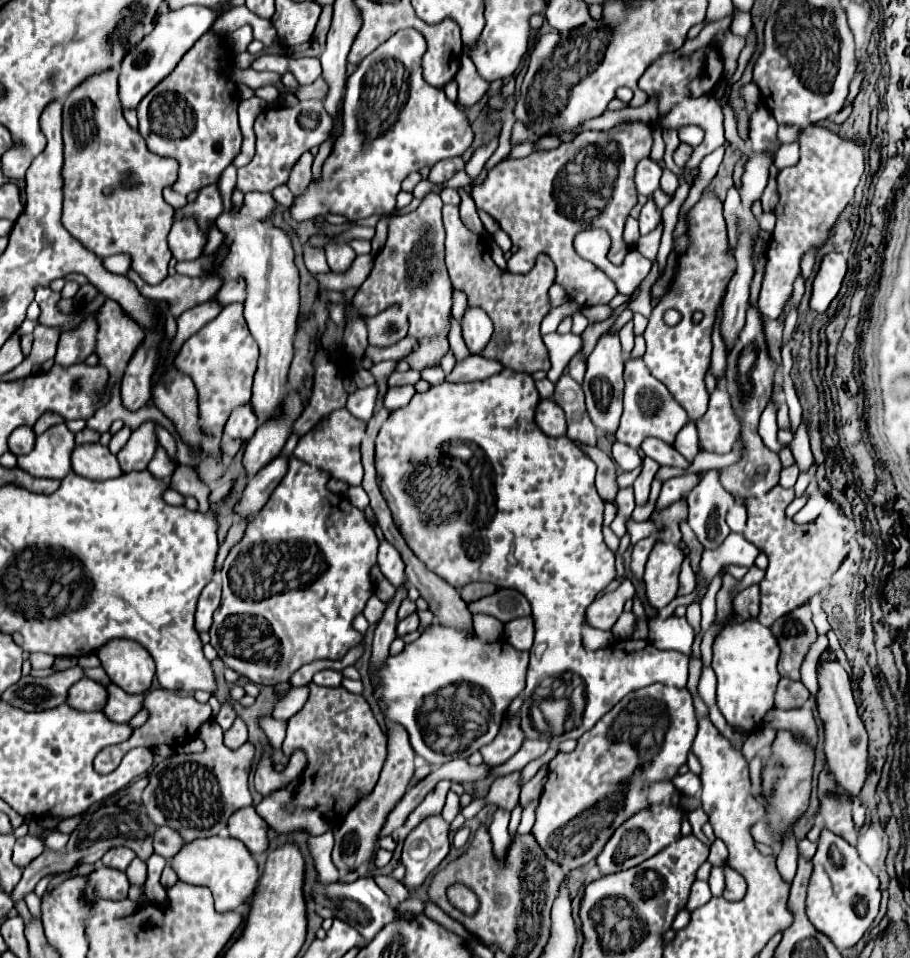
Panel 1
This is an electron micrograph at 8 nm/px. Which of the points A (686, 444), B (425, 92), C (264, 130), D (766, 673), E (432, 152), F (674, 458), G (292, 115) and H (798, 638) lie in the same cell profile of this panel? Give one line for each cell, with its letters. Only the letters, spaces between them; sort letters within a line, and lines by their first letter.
A
B E
C G
D
F
H

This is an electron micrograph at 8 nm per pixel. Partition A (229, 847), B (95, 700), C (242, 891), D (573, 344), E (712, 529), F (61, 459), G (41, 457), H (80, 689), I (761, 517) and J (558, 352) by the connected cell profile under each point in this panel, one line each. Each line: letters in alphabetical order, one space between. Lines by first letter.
A C
B H
D J
E
F G
I

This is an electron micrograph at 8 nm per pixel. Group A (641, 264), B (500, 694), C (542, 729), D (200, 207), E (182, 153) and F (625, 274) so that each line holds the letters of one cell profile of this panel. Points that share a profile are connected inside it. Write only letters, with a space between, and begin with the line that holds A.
A F
B
C
D
E

